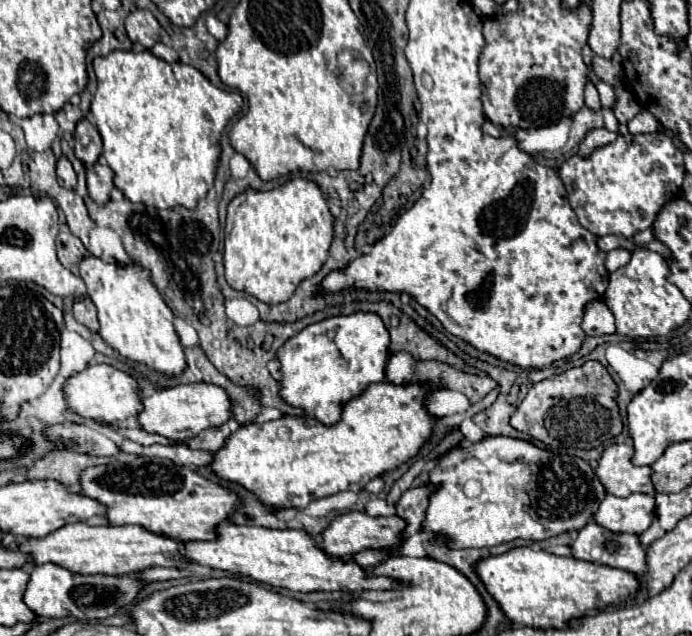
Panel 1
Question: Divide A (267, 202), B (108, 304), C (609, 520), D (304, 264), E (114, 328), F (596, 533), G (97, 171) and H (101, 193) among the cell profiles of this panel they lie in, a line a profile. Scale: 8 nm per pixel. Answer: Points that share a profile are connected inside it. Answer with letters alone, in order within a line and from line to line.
A D
B E
C
F
G H

